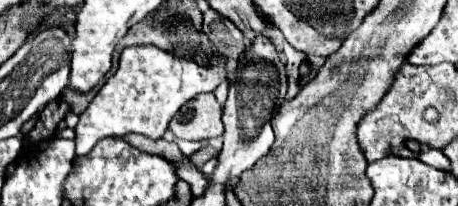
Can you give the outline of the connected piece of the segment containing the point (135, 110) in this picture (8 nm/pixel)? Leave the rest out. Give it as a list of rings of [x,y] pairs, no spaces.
[[[154,45],[144,47],[126,47],[118,61],[118,71],[102,85],[102,89],[96,93],[96,97],[90,101],[86,111],[80,115],[78,127],[76,127],[76,155],[86,155],[96,145],[96,141],[104,137],[124,137],[128,133],[140,133],[150,139],[160,139],[164,131],[168,129],[170,119],[178,113],[178,109],[194,99],[200,93],[214,91],[220,83],[226,81],[226,59],[220,53],[214,53],[208,61],[208,67],[202,67],[194,61],[188,61],[184,57],[178,57],[174,53],[162,51]]]

